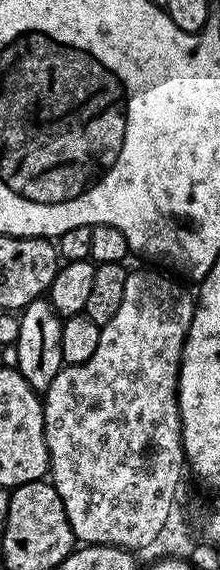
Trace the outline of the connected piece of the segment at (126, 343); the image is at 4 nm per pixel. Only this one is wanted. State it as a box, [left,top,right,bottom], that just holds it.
[43,271,195,550]

